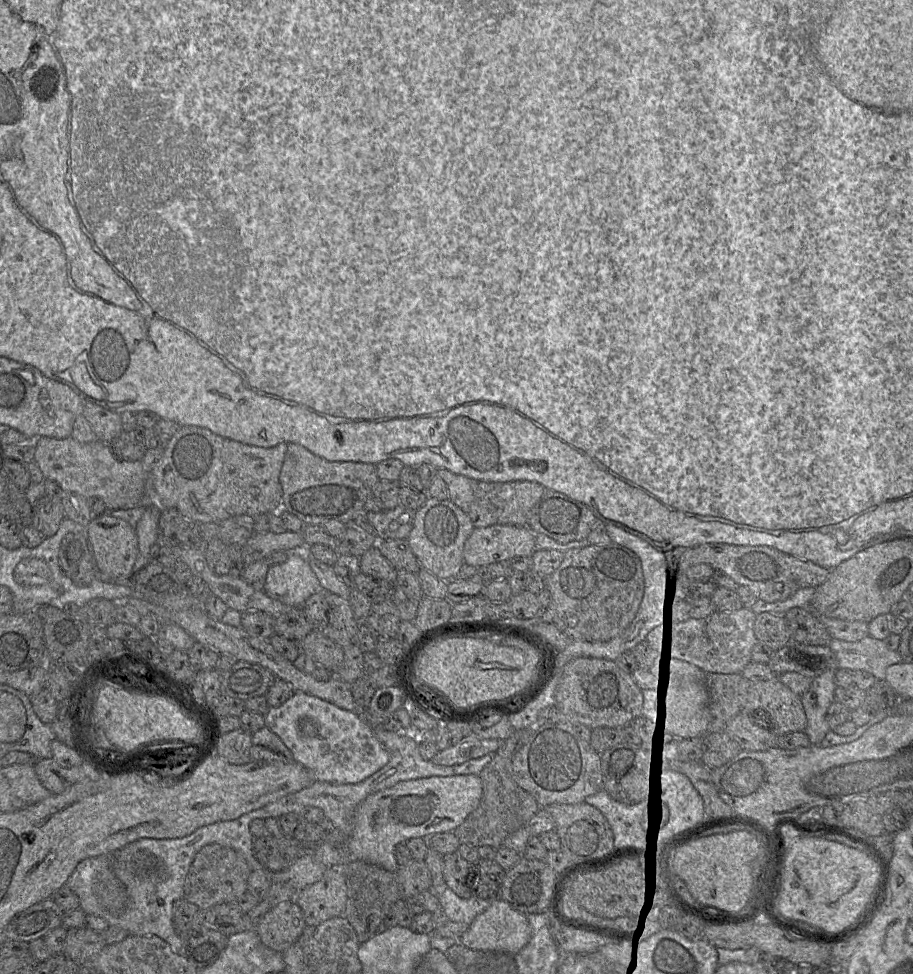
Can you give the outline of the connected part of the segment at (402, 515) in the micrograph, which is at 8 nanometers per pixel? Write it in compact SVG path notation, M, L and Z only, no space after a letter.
M398 505L391 510L367 512L375 528L378 542L388 539L407 539L412 529L416 510Z

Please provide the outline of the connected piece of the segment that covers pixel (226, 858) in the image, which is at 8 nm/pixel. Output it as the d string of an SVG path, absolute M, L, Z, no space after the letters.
M208 844L195 856L183 887L183 898L202 911L222 903L236 903L247 892L247 881L252 872L248 862L236 850L220 845Z

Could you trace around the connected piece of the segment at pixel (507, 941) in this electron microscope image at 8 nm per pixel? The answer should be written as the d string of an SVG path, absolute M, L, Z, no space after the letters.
M495 898L490 901L487 909L470 922L459 943L471 949L507 952L514 955L527 944L530 936L531 926L526 914L513 908L508 902Z

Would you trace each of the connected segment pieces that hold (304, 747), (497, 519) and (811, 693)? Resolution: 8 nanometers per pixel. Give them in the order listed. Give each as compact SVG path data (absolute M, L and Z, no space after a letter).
M295 691L282 705L270 707L265 725L290 749L295 762L305 767L314 781L358 783L383 768L389 752L377 739L362 713L343 709L316 696Z
M437 469L437 475L447 484L449 500L470 517L474 527L494 524L525 526L530 511L546 490L544 486L534 481L487 482L457 474L448 469Z
M824 670L813 678L810 689L800 696L807 718L804 732L812 744L820 744L826 734L832 731L826 714L829 706L836 701L836 688L834 671Z

